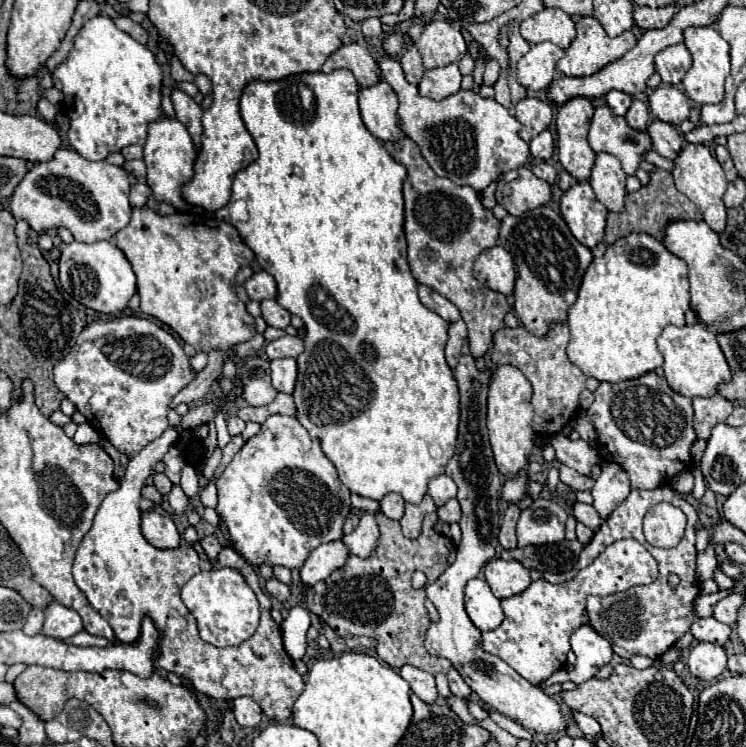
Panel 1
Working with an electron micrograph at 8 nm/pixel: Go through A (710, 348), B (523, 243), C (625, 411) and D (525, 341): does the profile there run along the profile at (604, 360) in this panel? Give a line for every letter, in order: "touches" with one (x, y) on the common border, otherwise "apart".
A: touches (658, 337)
B: touches (578, 290)
C: touches (627, 379)
D: touches (567, 354)

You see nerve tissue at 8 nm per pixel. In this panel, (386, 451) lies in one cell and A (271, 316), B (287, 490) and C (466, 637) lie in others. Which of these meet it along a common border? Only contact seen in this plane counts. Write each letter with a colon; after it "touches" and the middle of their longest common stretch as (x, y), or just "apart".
A: touches (283, 306)
B: touches (324, 454)
C: touches (459, 420)

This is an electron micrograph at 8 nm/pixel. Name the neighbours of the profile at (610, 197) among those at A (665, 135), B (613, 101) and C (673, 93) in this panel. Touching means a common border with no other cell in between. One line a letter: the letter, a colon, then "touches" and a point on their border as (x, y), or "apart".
A: apart
B: apart
C: apart

